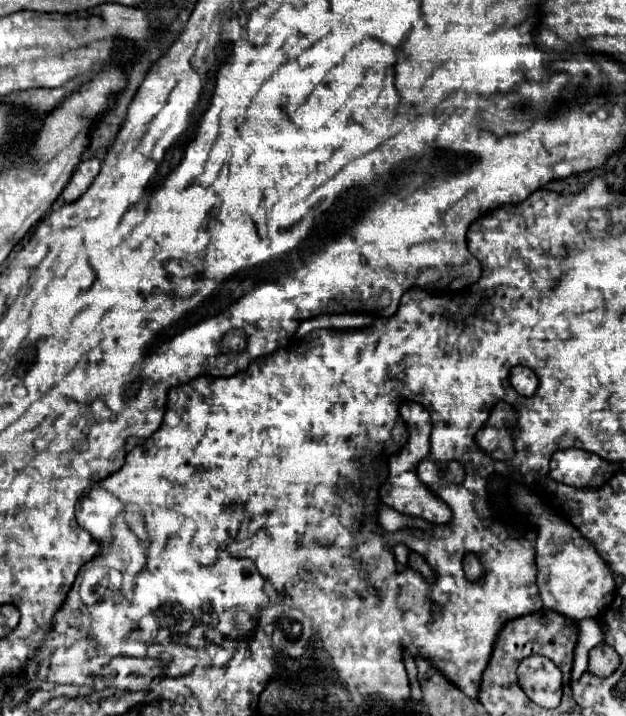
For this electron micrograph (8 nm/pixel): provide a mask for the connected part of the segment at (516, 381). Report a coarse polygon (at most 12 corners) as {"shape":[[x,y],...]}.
{"shape":[[526,366],[510,372],[512,388],[518,394],[534,394],[536,374]]}

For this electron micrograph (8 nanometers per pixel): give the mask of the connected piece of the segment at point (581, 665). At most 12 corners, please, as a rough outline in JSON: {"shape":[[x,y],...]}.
{"shape":[[600,620],[578,622],[578,644],[572,680],[578,680],[588,666],[588,652],[604,642]]}

